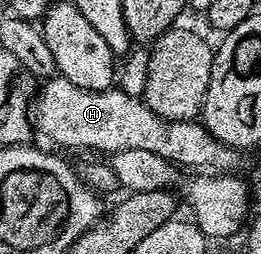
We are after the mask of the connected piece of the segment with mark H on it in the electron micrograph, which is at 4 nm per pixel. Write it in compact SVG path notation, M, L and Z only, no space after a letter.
M54 76L38 91L33 108L36 129L38 126L51 141L61 146L89 148L109 156L122 150L148 150L178 167L210 170L215 174L230 173L238 166L240 149L213 138L203 123L162 120L140 97L117 89L112 86L105 91L84 90L64 76Z

